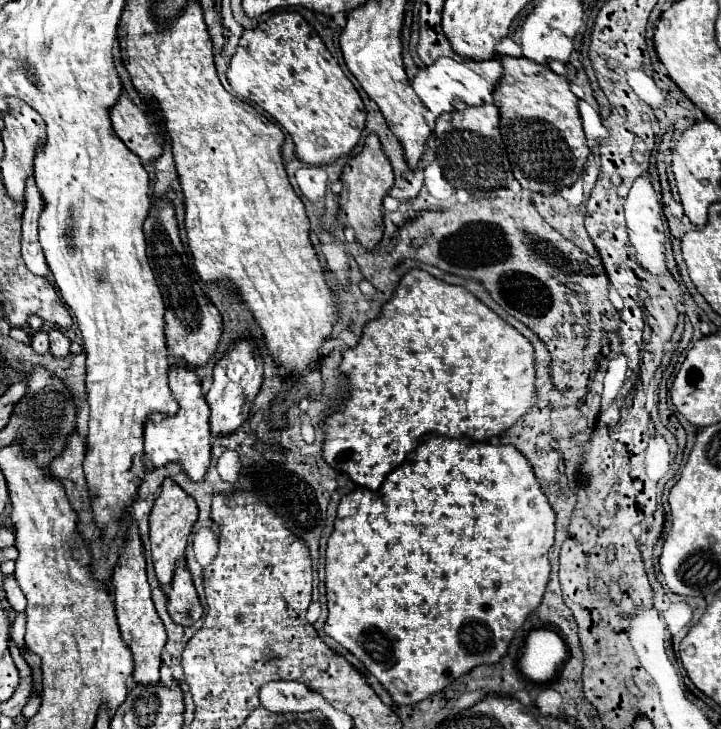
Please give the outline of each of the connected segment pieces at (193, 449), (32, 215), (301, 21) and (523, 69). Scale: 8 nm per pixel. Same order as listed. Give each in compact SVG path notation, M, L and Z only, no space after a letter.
M172 365L170 369L170 391L178 401L178 413L174 417L164 417L152 413L144 425L144 453L154 467L164 467L168 463L178 463L182 471L192 479L200 481L210 465L210 425L208 425L208 405L202 395L200 379L186 365Z
M34 177L26 181L26 209L22 215L22 259L26 267L40 277L50 277L44 253L38 241L38 217L42 211L42 197Z
M280 11L268 21L260 23L256 29L244 31L236 53L230 59L226 77L240 97L260 105L290 133L296 145L296 157L308 165L334 163L342 155L350 153L362 135L366 123L366 107L356 87L344 75L338 61L330 55L316 29L300 13Z
M502 55L500 63L504 67L504 75L494 91L494 105L498 105L498 111L500 111L500 133L502 133L506 151L510 155L514 177L524 189L530 189L530 191L554 193L564 187L570 187L584 171L586 157L590 153L586 135L580 123L578 97L570 91L570 81L562 75L556 75L548 65L534 63L532 59L526 59L526 57Z

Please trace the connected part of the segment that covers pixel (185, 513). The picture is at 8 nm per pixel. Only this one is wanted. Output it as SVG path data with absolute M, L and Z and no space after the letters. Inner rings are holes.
M164 479L160 493L156 495L152 513L150 513L150 543L152 543L152 561L154 561L154 571L156 579L162 589L166 589L172 581L176 563L184 557L184 549L188 543L190 529L194 521L198 519L198 507L196 501L186 495L172 479Z

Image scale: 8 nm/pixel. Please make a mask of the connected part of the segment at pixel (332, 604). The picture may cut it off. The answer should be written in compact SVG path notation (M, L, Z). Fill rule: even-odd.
M430 437L422 441L408 457L402 467L396 467L386 475L378 491L358 487L340 499L338 515L334 521L334 531L328 537L326 547L326 601L328 619L324 625L326 635L338 641L354 657L358 657L366 669L386 687L396 703L418 703L436 691L442 691L456 677L468 673L480 663L498 663L506 653L514 633L526 617L540 605L544 587L550 575L548 549L554 543L554 519L556 513L550 507L532 465L514 445L490 445L486 441L474 443L472 439L448 439Z

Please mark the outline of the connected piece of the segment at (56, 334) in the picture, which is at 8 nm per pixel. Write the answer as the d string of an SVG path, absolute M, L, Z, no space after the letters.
M52 329L52 331L48 331L48 337L50 337L50 351L48 353L52 357L64 359L64 357L70 355L70 341L68 341L68 337L62 331Z

